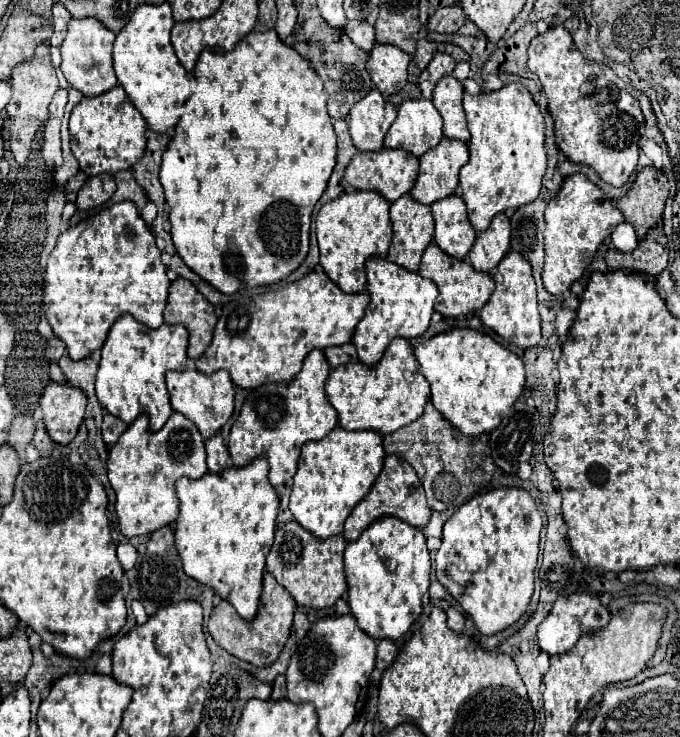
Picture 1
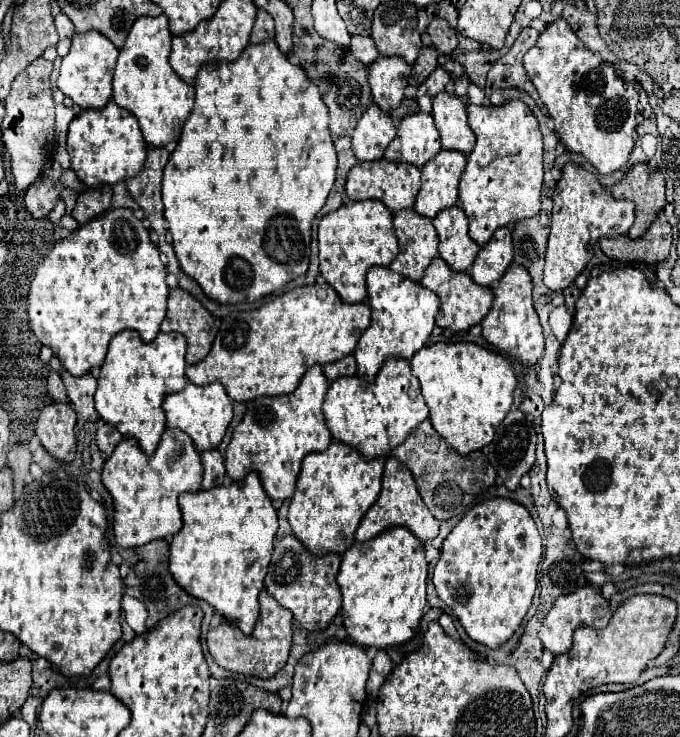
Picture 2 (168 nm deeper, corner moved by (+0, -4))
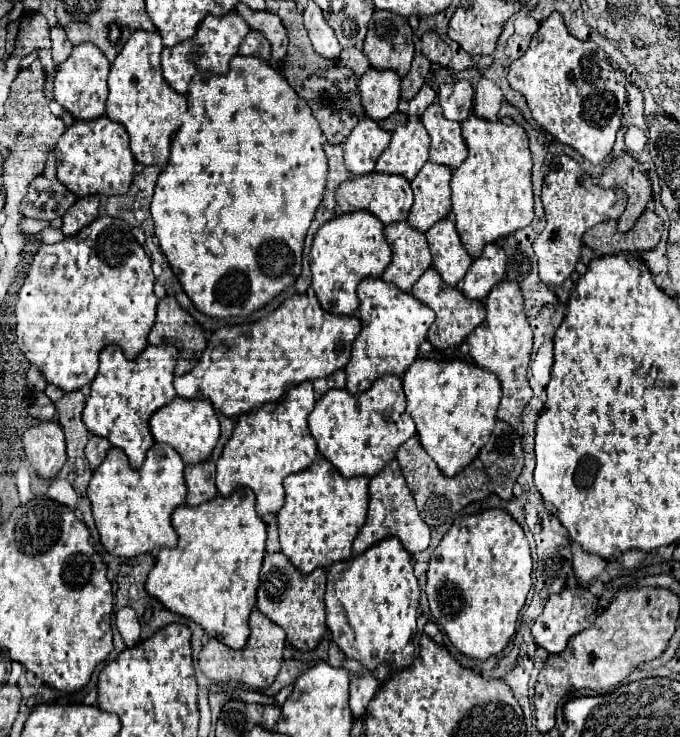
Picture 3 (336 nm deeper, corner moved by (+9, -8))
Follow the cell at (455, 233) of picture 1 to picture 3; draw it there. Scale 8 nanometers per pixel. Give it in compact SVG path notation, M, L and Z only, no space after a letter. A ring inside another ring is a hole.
M449 218L439 220L437 224L433 224L427 232L427 242L433 254L433 266L435 270L441 274L441 278L451 284L457 286L457 282L461 282L461 278L465 276L467 268L471 266L473 258L467 254L455 222Z

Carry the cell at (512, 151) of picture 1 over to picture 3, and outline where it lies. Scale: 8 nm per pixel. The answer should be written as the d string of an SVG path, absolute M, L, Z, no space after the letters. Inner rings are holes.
M471 114L461 122L461 132L469 148L467 160L453 170L453 214L461 242L471 258L479 258L483 246L497 238L529 226L533 220L531 154L527 134L519 124L491 122Z

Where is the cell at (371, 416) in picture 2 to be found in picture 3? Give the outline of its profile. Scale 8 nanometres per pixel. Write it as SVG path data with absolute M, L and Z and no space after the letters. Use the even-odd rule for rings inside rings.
M387 374L359 396L351 396L347 390L329 390L323 394L309 414L309 430L317 440L319 452L345 478L359 474L371 478L395 458L395 450L415 434L415 422L405 410L401 378Z

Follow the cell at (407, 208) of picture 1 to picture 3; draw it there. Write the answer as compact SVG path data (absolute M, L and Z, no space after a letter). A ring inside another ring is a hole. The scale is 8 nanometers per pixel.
M401 220L387 224L385 236L393 250L393 260L381 278L403 292L411 292L411 286L431 266L431 252L425 234L411 228L407 220Z

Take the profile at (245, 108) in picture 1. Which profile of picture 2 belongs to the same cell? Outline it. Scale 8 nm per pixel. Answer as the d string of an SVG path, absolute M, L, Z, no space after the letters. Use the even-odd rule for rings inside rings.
M270 40L268 44L248 44L248 48L234 62L204 64L204 68L200 68L196 76L194 90L196 90L194 108L182 128L182 136L176 144L176 150L170 154L170 160L164 168L164 180L162 180L164 216L174 240L172 246L174 246L182 272L194 278L208 298L220 304L256 302L258 298L280 290L284 284L288 284L290 280L294 280L296 276L308 270L312 222L318 210L324 206L336 178L336 150L328 130L328 108L322 104L322 96L316 84L312 84L308 76L304 76L300 66L294 66L288 62L288 58L278 50L274 40Z

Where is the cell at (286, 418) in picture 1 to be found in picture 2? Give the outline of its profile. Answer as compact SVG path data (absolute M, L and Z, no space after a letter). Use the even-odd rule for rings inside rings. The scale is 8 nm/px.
M312 366L298 388L284 396L264 396L248 402L242 422L234 428L232 440L224 454L226 474L230 480L242 480L250 472L258 472L266 494L276 500L290 500L296 488L296 478L306 454L324 452L332 436L324 424L322 402L328 392L328 380L322 366Z

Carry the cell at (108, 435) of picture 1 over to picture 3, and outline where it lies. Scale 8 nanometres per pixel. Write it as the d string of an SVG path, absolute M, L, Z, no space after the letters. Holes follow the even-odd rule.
M95 434L89 436L89 442L85 446L85 456L87 456L87 460L89 460L89 464L91 464L93 470L103 462L103 458L105 458L105 454L107 454L109 448L111 448L111 442L107 438L95 436Z

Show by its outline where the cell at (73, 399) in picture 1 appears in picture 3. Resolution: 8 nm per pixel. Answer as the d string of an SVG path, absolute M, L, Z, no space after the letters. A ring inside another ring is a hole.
M45 420L25 430L23 448L27 460L41 478L55 478L67 460L65 438L59 422Z

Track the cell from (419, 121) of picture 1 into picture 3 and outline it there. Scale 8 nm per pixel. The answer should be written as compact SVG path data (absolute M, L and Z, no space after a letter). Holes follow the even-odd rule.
M419 120L397 126L391 134L389 148L379 156L375 170L383 174L401 174L413 180L429 160L429 134Z

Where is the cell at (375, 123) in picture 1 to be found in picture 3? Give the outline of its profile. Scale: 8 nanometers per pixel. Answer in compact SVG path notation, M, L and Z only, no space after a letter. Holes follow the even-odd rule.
M363 118L351 130L345 140L345 166L351 174L369 174L375 168L375 160L389 146L391 134L385 132L375 120Z

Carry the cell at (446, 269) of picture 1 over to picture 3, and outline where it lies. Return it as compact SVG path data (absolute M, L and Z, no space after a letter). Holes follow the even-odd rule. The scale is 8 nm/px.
M427 268L425 274L415 282L415 286L413 286L411 292L413 292L413 296L417 300L421 300L423 304L427 304L435 312L435 322L429 328L427 340L435 348L439 348L439 350L445 350L449 346L461 344L473 332L473 328L477 328L485 320L485 306L483 306L483 302L469 300L455 286L447 286L447 282L443 282L443 278L437 274L435 268Z

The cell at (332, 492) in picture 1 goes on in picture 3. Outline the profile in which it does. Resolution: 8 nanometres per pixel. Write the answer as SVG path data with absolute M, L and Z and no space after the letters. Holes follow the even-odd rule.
M317 458L303 472L285 478L285 506L277 512L281 552L303 572L315 568L329 568L333 562L349 560L353 550L353 538L367 518L369 506L369 478L353 476L343 478L335 466Z

